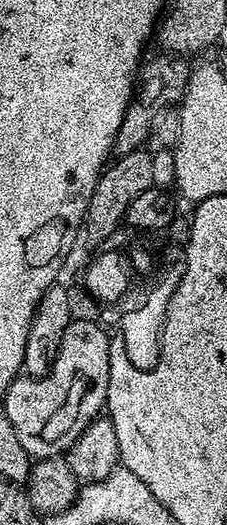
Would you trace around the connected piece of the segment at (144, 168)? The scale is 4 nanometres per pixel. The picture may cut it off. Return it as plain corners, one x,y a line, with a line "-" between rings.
142,147
130,153
120,154
108,167
101,170
101,177
95,183
91,191
91,199
87,203
87,211
83,218
83,228
79,237
92,251
97,251
105,244
104,241
116,231
122,228
127,207
131,207
131,199
143,191
154,188
153,182
153,157
148,153
148,148

